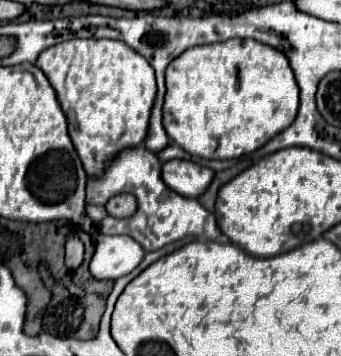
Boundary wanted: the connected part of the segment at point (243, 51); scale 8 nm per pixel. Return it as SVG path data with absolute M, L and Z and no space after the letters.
M228 40L216 44L202 44L188 48L182 56L176 56L166 68L166 96L162 108L164 130L172 142L190 154L208 160L238 158L266 144L272 136L288 128L298 112L300 90L296 86L292 68L282 52L256 40Z

